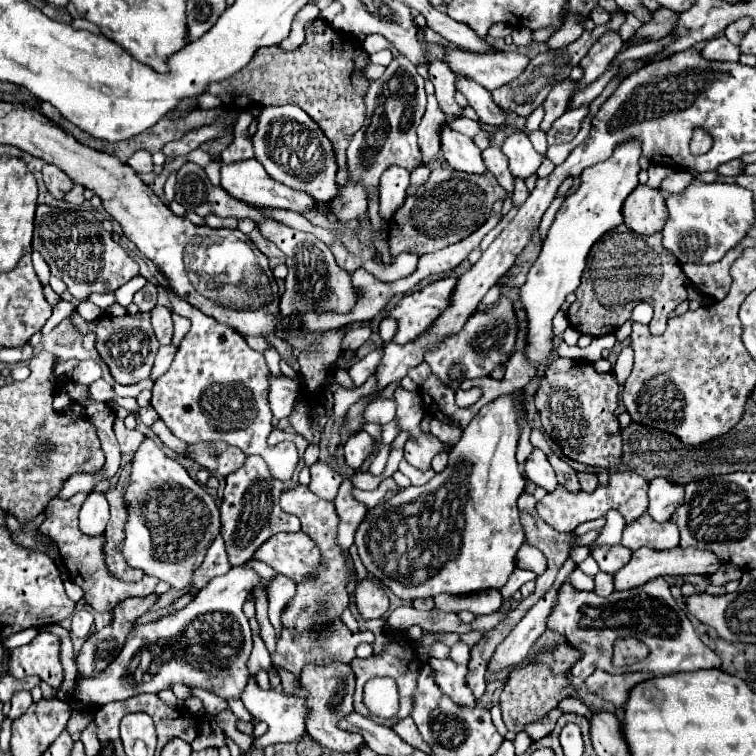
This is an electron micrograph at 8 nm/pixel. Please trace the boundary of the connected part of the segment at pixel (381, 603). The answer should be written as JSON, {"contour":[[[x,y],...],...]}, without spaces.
{"contour":[[[365,579],[357,589],[355,589],[355,605],[359,611],[359,617],[367,619],[379,619],[387,613],[389,609],[389,599],[383,593],[379,585],[373,583],[373,579]]]}

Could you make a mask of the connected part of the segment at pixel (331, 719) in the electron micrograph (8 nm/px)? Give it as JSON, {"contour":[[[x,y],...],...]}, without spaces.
{"contour":[[[331,661],[329,665],[315,665],[315,663],[307,663],[301,671],[301,687],[307,691],[307,697],[305,697],[305,705],[309,709],[307,713],[307,731],[309,735],[325,749],[329,751],[337,751],[337,753],[351,753],[355,751],[361,743],[363,743],[363,737],[359,733],[349,733],[349,731],[343,731],[339,727],[339,721],[345,719],[347,715],[353,713],[353,691],[355,691],[355,673],[351,669],[351,665],[347,663],[341,663],[341,661]]]}

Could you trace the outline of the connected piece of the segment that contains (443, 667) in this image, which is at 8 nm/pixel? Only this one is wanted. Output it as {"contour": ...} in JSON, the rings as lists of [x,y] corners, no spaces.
{"contour":[[[431,659],[429,665],[437,673],[437,685],[455,705],[461,705],[461,707],[477,705],[477,699],[465,679],[469,671],[467,665],[453,663],[453,659]]]}

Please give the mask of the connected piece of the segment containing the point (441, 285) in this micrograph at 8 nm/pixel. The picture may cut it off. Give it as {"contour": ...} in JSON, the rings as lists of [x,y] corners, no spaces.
{"contour":[[[455,275],[443,277],[423,287],[421,291],[403,295],[397,305],[387,307],[385,315],[397,321],[393,343],[407,343],[411,339],[417,339],[417,335],[421,335],[421,331],[425,331],[425,327],[429,327],[429,323],[433,323],[433,319],[449,303],[455,281]]]}

